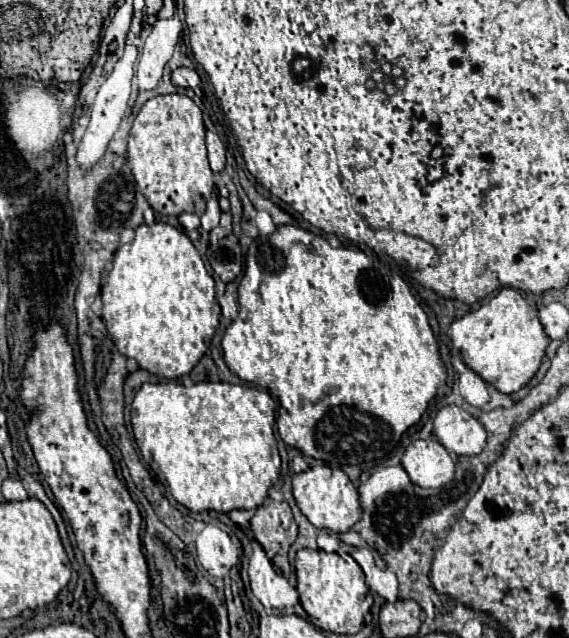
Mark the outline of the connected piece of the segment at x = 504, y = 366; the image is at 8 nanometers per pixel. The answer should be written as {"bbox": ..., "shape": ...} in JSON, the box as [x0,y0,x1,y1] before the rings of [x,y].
{"bbox":[449,287,549,395],"shape":[[[509,287],[501,289],[477,311],[455,319],[449,327],[449,337],[463,363],[507,395],[519,391],[537,373],[549,345],[549,337],[537,317],[537,307],[529,305],[519,291]]]}

